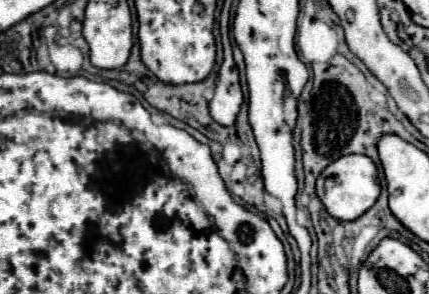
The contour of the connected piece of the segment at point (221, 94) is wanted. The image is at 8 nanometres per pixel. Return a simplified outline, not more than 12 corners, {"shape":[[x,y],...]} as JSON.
{"shape":[[220,20],[224,64],[218,74],[210,114],[220,126],[234,126],[244,102],[238,68]]}

